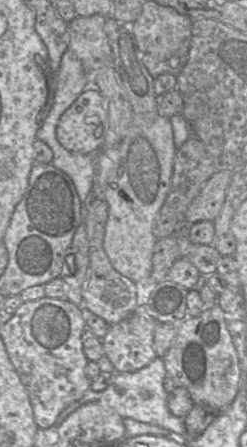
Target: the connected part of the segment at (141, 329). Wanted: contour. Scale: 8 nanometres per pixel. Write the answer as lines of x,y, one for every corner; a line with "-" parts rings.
138,304
125,319
109,326
105,337
102,338
102,345
105,356
116,372
135,372
157,357
154,348
154,331
157,322
149,313
147,304

